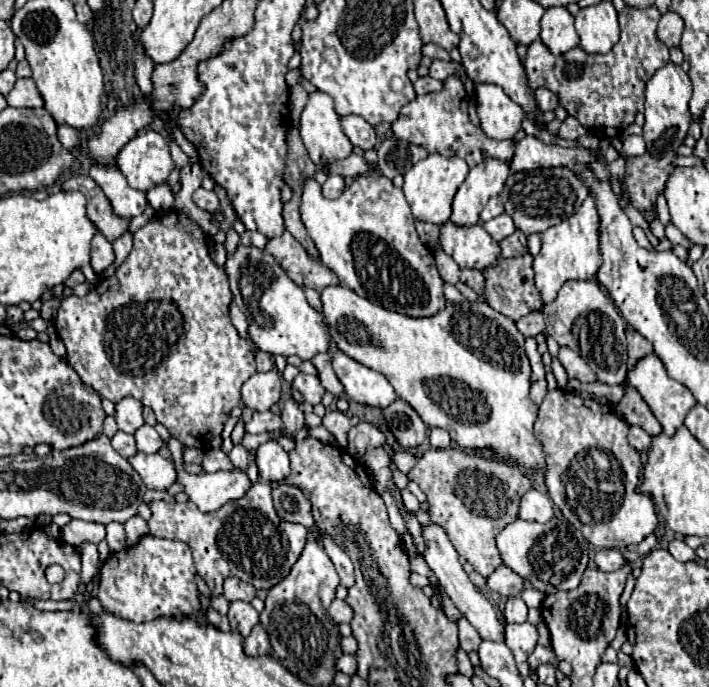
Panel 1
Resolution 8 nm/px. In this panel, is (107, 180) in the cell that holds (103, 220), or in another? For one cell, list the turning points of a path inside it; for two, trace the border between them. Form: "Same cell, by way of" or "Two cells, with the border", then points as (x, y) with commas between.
Two cells, with the border (87, 173), (108, 197), (114, 214), (129, 221)

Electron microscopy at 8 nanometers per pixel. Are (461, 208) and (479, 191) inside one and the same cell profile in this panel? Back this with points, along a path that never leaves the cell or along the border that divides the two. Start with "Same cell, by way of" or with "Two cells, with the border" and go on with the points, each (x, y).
Same cell, by way of (470, 199)

